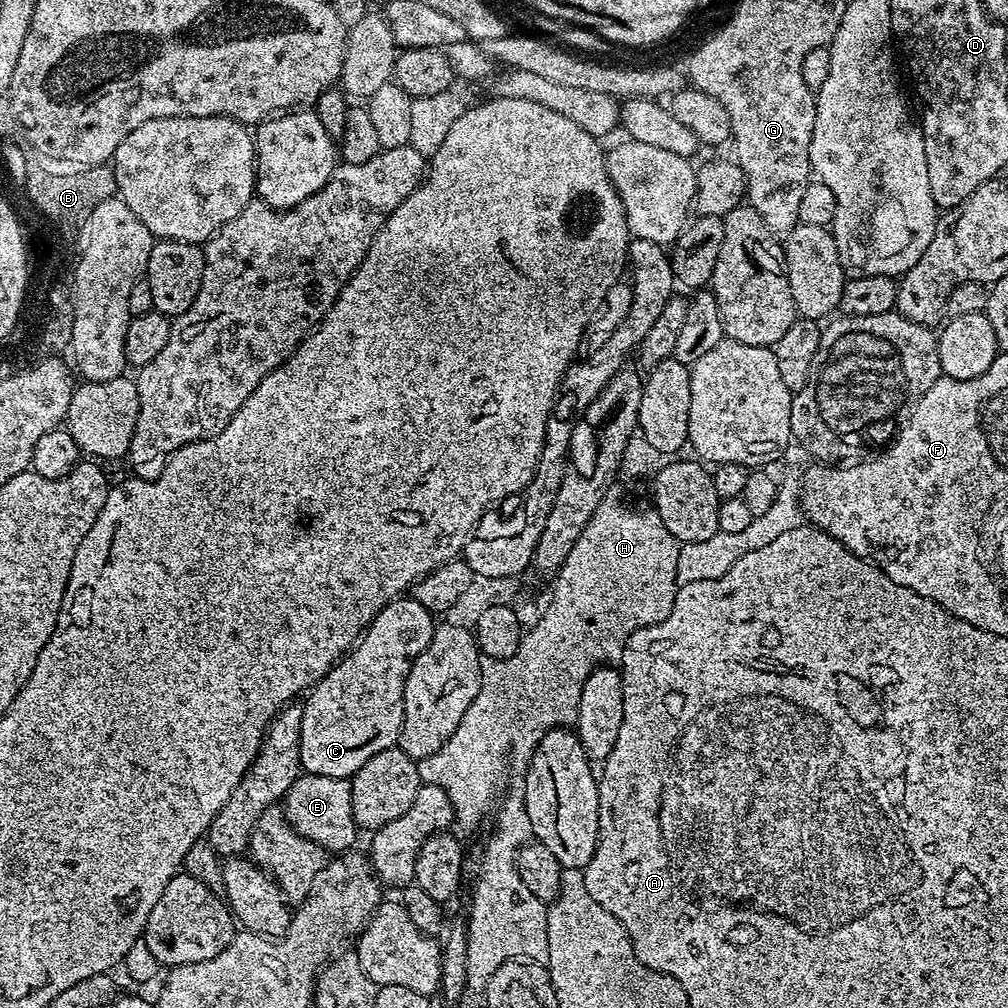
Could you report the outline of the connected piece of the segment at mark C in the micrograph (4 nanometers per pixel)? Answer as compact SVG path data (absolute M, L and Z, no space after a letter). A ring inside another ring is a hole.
M397 598L389 602L351 652L307 693L300 731L300 767L310 776L350 778L374 754L397 747L404 721L404 691L412 664L432 637L434 613L422 602Z

